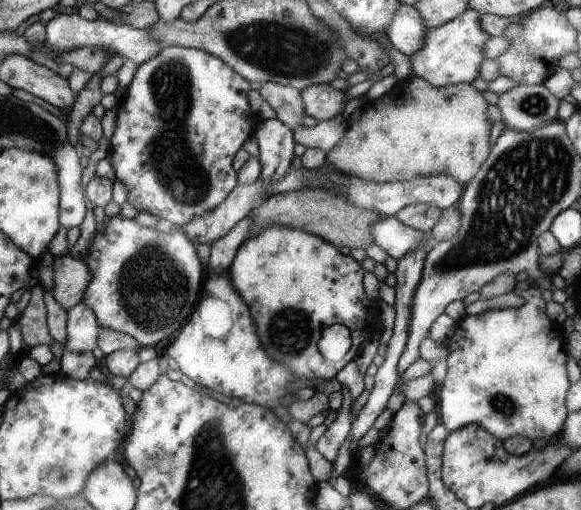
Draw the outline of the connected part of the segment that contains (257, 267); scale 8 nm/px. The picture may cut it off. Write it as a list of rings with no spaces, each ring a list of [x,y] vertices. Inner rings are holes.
[[[275,225],[271,228],[266,228],[262,233],[257,236],[248,237],[244,242],[239,242],[236,247],[236,255],[232,265],[227,271],[227,276],[230,277],[231,284],[234,285],[236,292],[246,304],[248,304],[248,309],[252,318],[252,321],[256,326],[256,333],[260,336],[259,340],[262,342],[262,347],[276,362],[282,364],[292,375],[293,378],[321,378],[324,380],[330,380],[337,376],[337,374],[358,355],[358,348],[366,342],[366,322],[368,322],[368,328],[374,330],[378,324],[380,324],[379,319],[379,308],[378,304],[374,304],[374,300],[368,300],[368,296],[364,294],[364,288],[362,288],[362,276],[364,276],[365,271],[362,270],[362,266],[356,262],[356,260],[351,256],[346,256],[346,254],[340,254],[334,245],[329,244],[324,241],[322,237],[313,236],[311,233],[292,229],[287,227],[282,227]],[[334,324],[340,324],[346,326],[351,331],[351,348],[350,351],[337,362],[326,361],[318,351],[317,343],[319,342],[321,331],[325,327],[333,326]]]

